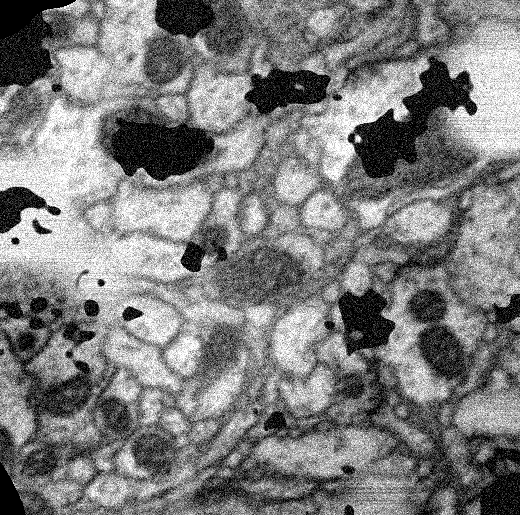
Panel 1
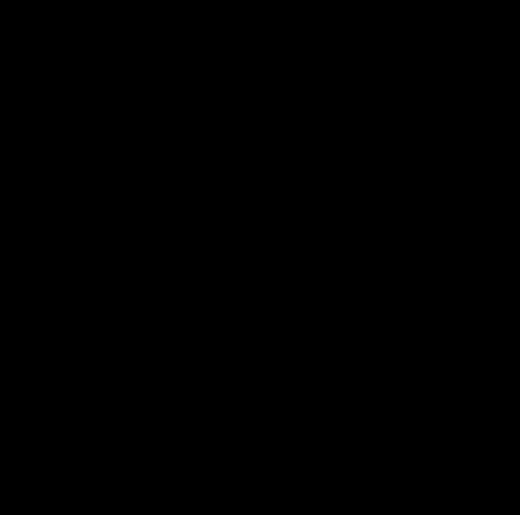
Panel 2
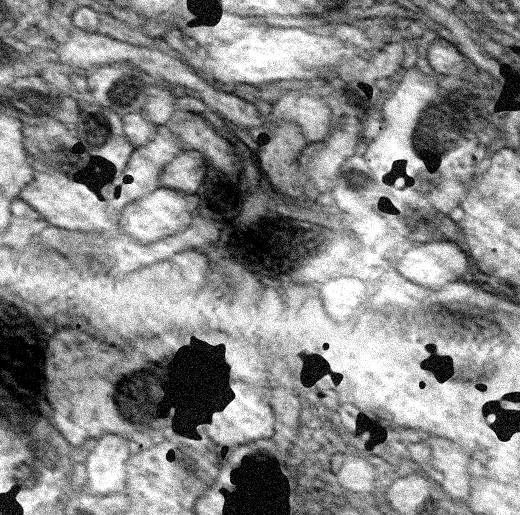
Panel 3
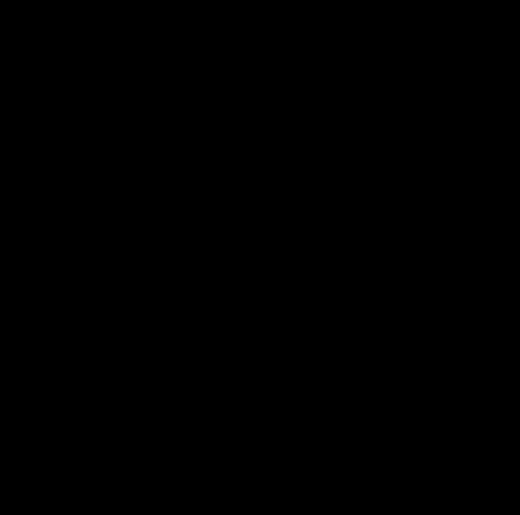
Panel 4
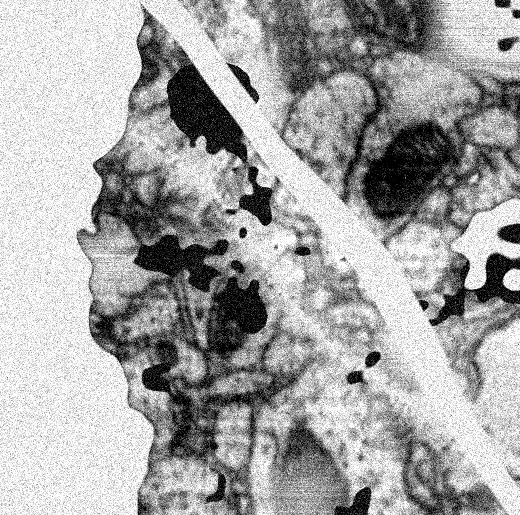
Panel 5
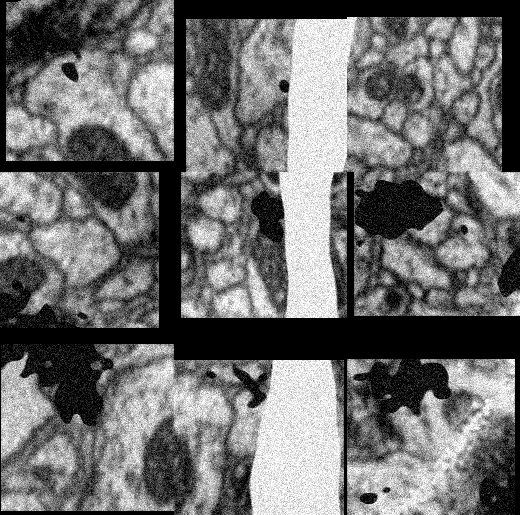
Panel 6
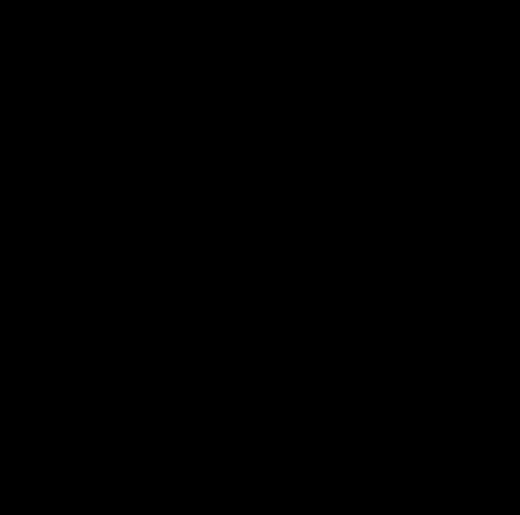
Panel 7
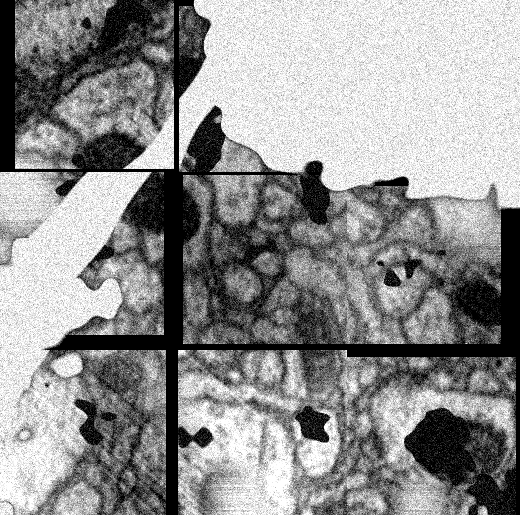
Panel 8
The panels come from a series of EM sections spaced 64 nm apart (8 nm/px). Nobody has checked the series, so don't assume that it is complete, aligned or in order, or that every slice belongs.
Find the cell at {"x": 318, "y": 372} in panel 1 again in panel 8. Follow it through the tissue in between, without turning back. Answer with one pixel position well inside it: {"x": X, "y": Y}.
{"x": 432, "y": 326}

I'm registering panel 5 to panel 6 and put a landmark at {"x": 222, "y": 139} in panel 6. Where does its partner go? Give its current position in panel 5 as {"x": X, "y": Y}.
{"x": 291, "y": 114}

